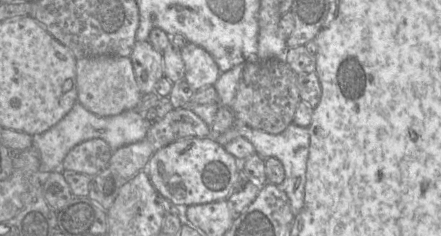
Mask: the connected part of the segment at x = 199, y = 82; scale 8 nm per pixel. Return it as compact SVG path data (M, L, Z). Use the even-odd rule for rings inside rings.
M188 43L181 49L185 80L193 90L214 85L221 74L212 55L204 48Z

